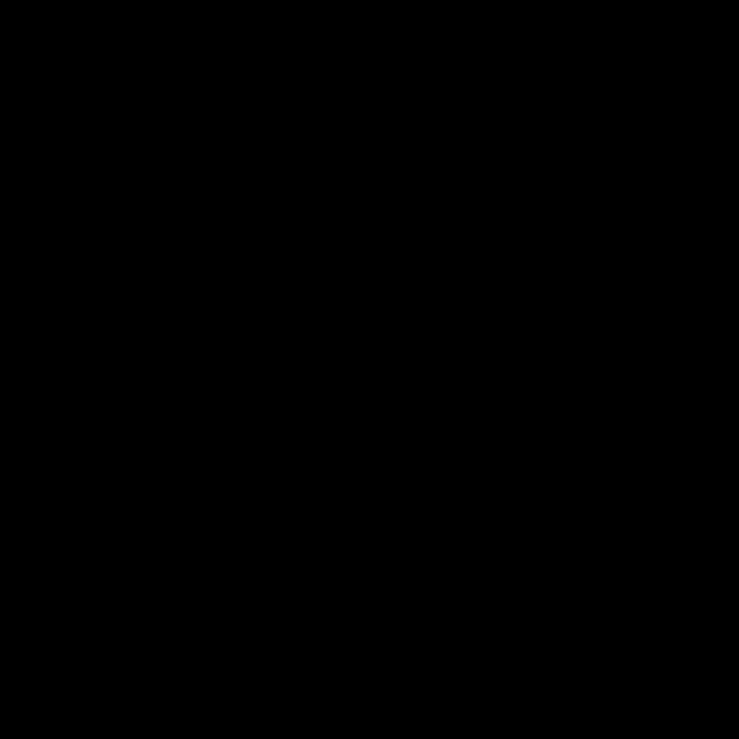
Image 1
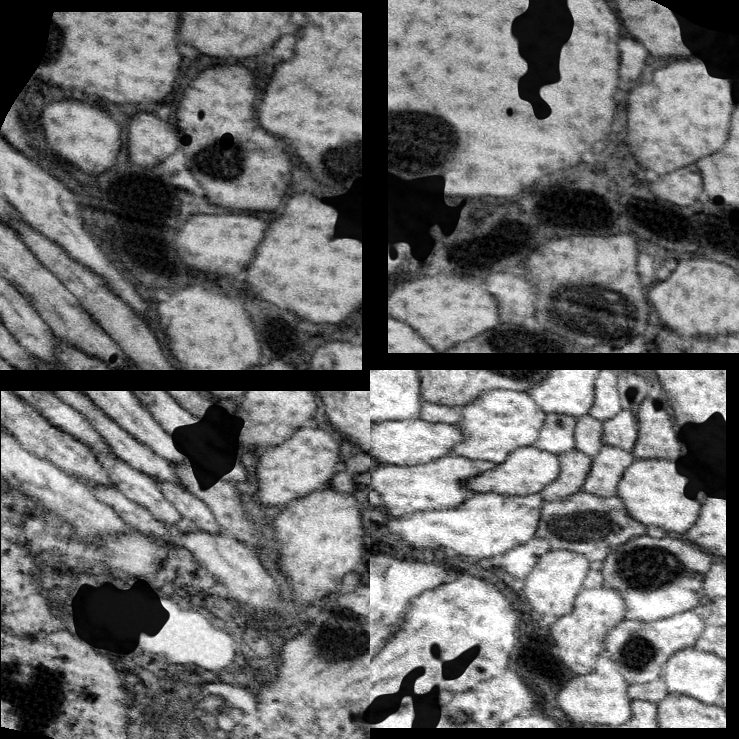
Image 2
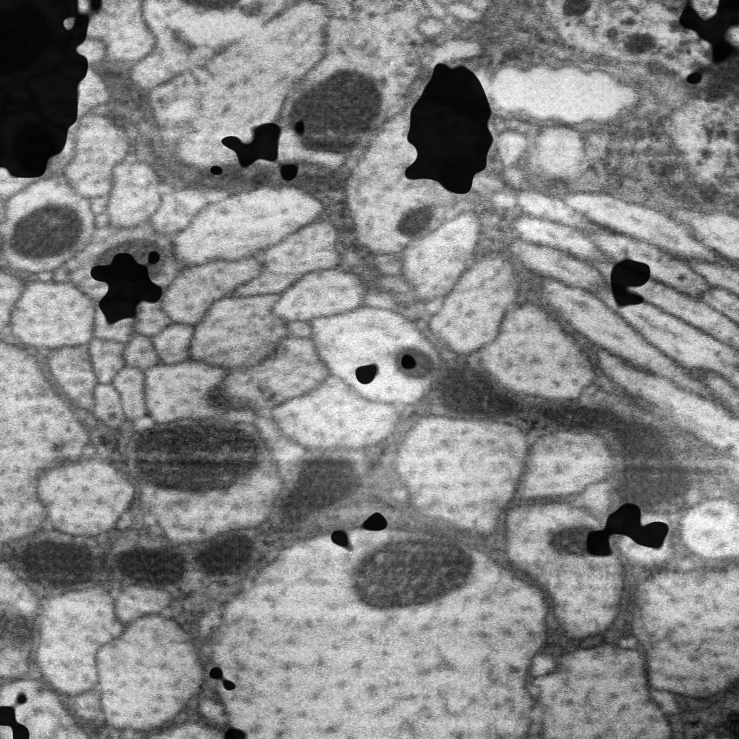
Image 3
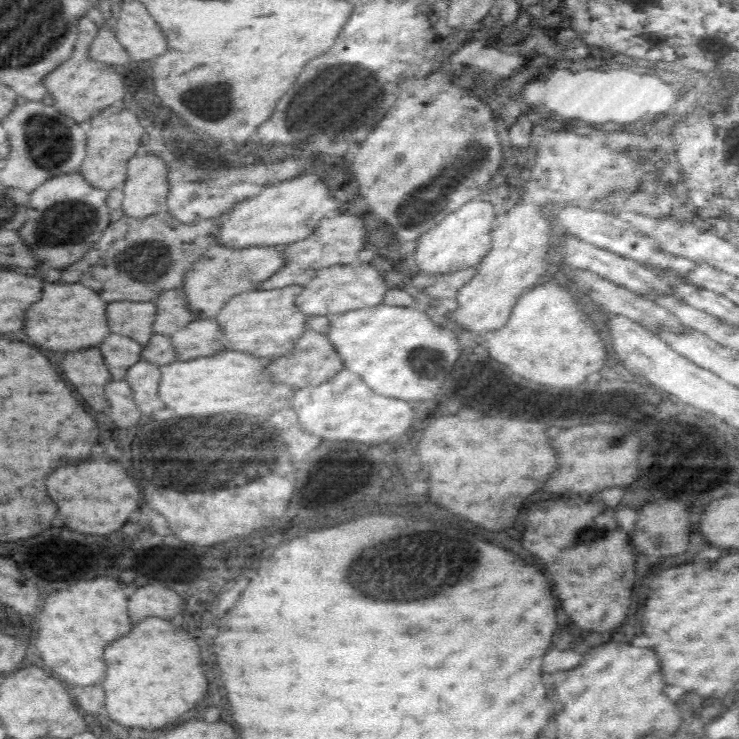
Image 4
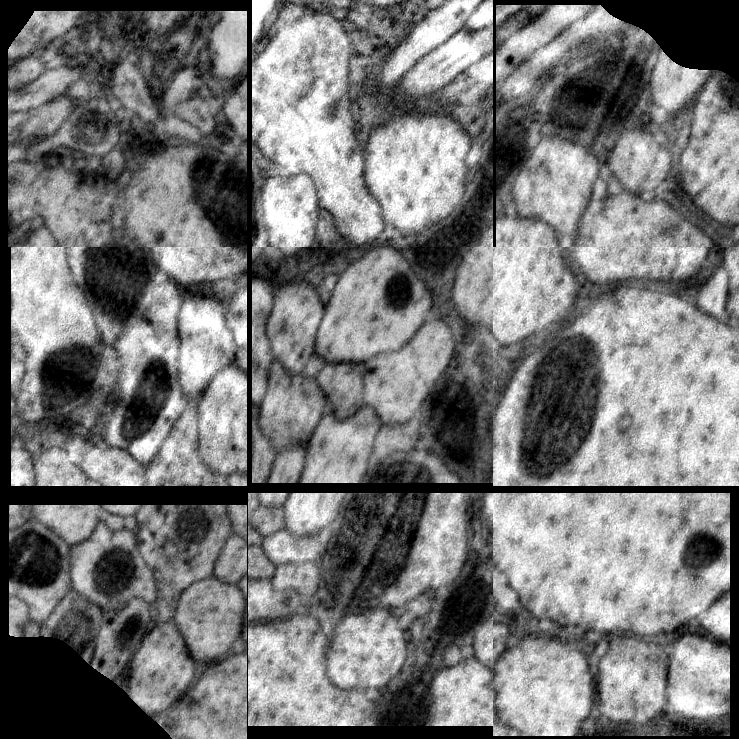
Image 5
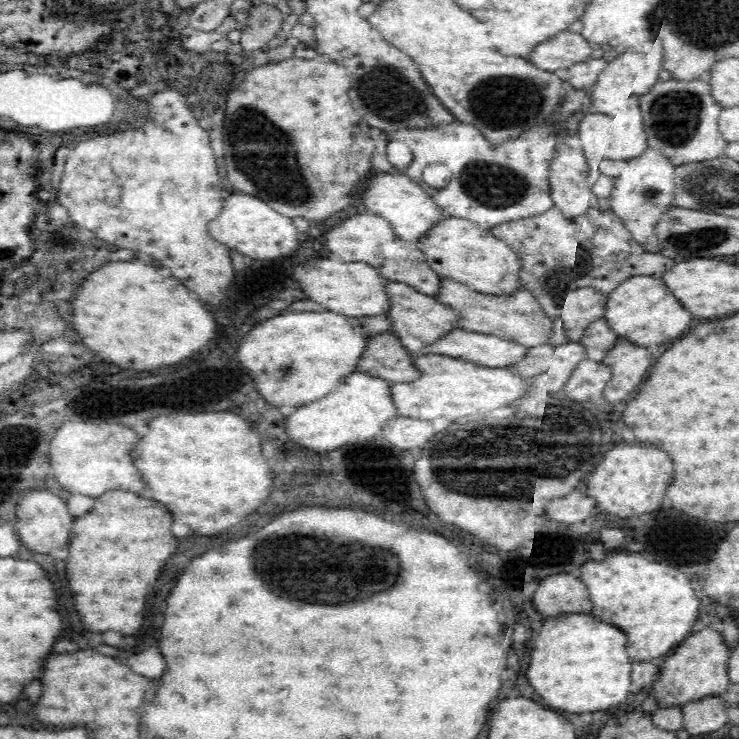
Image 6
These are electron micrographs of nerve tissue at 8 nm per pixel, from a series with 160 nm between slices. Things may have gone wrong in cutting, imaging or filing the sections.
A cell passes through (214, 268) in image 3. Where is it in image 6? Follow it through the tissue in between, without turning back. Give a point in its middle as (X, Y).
(458, 248)

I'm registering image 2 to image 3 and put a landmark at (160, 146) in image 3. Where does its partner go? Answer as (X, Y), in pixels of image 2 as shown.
(502, 626)

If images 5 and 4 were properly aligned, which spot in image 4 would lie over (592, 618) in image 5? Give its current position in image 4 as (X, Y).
(243, 689)

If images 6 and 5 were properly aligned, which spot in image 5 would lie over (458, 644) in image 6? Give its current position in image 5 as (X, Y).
(556, 563)

